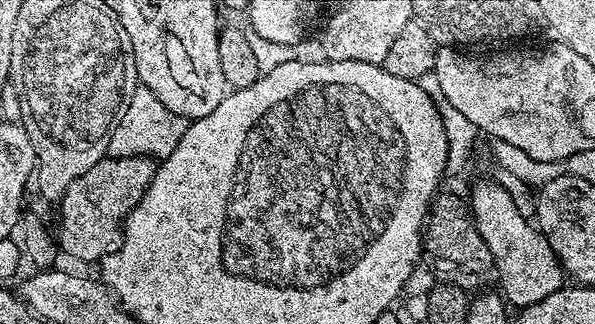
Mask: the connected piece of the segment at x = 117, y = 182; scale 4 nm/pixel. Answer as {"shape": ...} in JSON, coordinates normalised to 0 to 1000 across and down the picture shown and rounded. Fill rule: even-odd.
{"shape":[[[249,478],[229,485],[183,485],[155,509],[148,534],[134,534],[94,630],[97,648],[97,719],[94,713],[96,772],[118,799],[133,799],[138,812],[158,812],[198,775],[205,753],[205,694],[218,651],[242,608],[259,537],[266,531],[266,503]]]}

